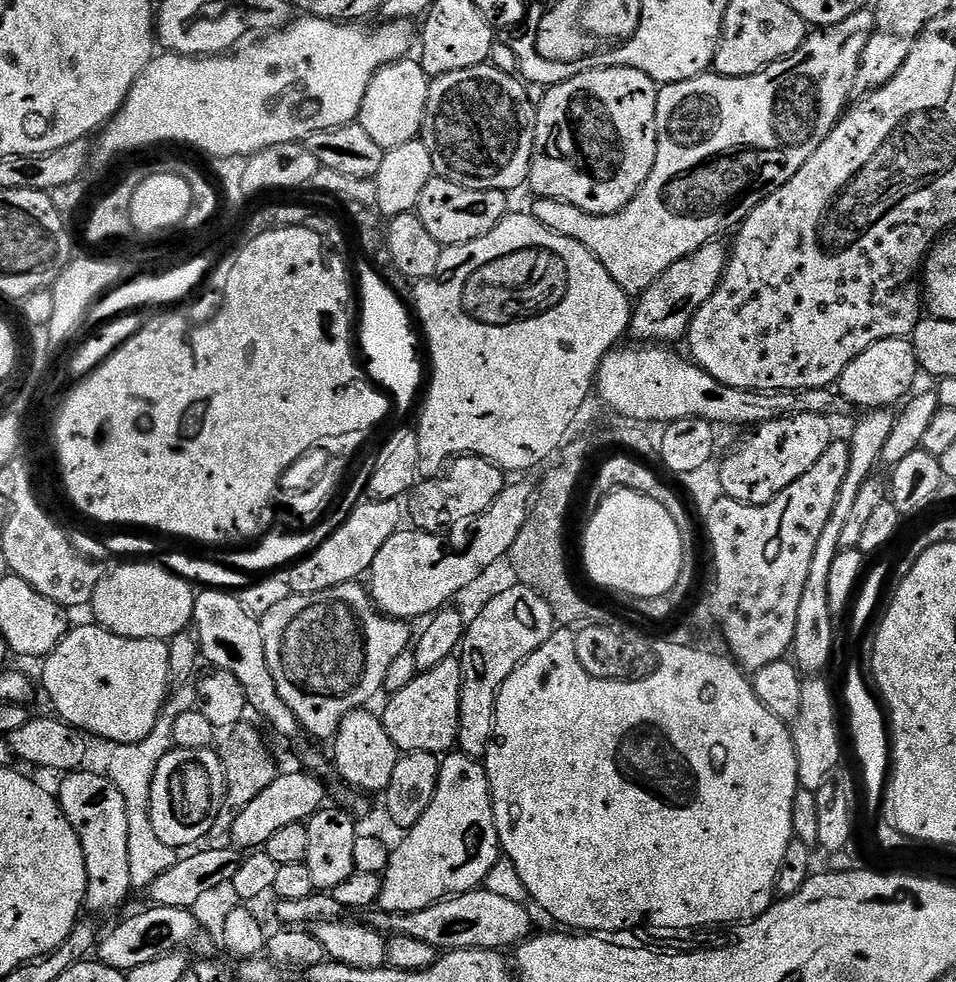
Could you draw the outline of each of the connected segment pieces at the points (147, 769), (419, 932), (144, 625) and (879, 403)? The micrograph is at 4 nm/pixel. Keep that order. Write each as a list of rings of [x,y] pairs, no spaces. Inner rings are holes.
[[[191,683],[175,689],[164,702],[164,711],[161,712],[154,730],[142,738],[142,742],[130,742],[129,744],[113,744],[108,756],[108,779],[118,786],[122,798],[126,798],[126,822],[130,826],[130,878],[133,889],[151,889],[152,884],[170,866],[174,866],[178,859],[177,849],[166,846],[161,842],[158,834],[154,834],[154,826],[150,818],[150,798],[152,797],[152,783],[154,774],[158,770],[158,762],[166,758],[166,754],[174,747],[174,715],[196,707],[196,689]]]
[[[483,890],[467,892],[461,896],[450,896],[431,904],[426,910],[417,912],[381,912],[372,910],[366,920],[371,927],[385,934],[413,936],[418,942],[426,942],[437,950],[453,948],[490,948],[508,950],[519,946],[533,935],[532,916],[529,909],[518,902],[510,902],[499,894]]]
[[[124,562],[121,568],[116,568],[112,573],[101,575],[98,586],[94,590],[92,595],[92,603],[90,605],[90,611],[93,612],[95,623],[99,624],[101,628],[107,628],[109,632],[115,634],[115,636],[125,636],[131,640],[163,640],[168,642],[172,639],[173,636],[179,634],[179,632],[185,631],[192,624],[192,611],[194,610],[193,603],[196,596],[193,585],[189,583],[187,579],[178,577],[177,579],[172,580],[172,576],[166,574],[166,570],[161,568],[161,565],[156,562]]]
[[[911,339],[883,340],[862,350],[862,354],[858,354],[858,358],[854,358],[854,362],[842,370],[838,392],[845,396],[849,405],[856,407],[857,404],[864,408],[860,410],[888,410],[899,405],[917,387],[916,376],[918,377],[918,365]]]

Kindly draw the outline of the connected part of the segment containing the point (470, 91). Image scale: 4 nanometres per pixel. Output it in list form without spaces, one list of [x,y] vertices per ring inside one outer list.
[[[492,67],[454,70],[429,83],[422,139],[426,150],[430,150],[435,175],[470,190],[498,190],[512,194],[515,188],[523,189],[528,182],[532,151],[536,145],[537,105],[528,97],[529,89],[515,75],[512,77],[510,73]]]

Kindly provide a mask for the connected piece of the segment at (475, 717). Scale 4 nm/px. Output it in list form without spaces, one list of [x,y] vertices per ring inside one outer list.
[[[523,586],[504,588],[476,617],[471,617],[464,634],[464,643],[458,649],[458,659],[464,685],[460,691],[460,729],[456,735],[459,751],[468,756],[483,758],[492,743],[492,725],[496,722],[496,699],[500,688],[514,674],[514,670],[523,660],[530,658],[546,638],[550,638],[557,627],[556,619],[552,617],[550,606],[533,590]]]

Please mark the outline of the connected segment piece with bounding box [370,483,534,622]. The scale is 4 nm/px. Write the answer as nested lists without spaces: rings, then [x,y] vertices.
[[[509,483],[502,490],[502,494],[498,494],[498,498],[494,498],[494,502],[489,508],[482,510],[482,514],[461,524],[453,524],[443,534],[419,530],[395,532],[386,542],[386,546],[382,546],[382,550],[378,550],[378,558],[374,558],[370,569],[372,601],[385,616],[393,616],[395,620],[405,622],[413,622],[412,620],[418,619],[419,616],[431,617],[441,608],[451,605],[452,599],[459,592],[466,591],[483,572],[490,571],[503,556],[507,557],[511,553],[514,538],[518,538],[533,503],[533,485],[531,488],[528,484]]]

